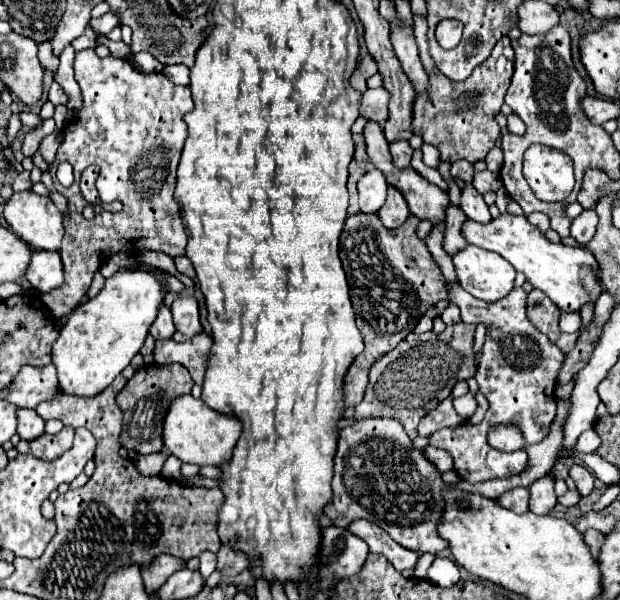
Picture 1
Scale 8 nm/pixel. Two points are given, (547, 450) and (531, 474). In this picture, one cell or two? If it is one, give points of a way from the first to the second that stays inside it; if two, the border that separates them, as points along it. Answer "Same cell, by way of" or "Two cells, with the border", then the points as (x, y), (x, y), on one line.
Same cell, by way of (536, 470)

